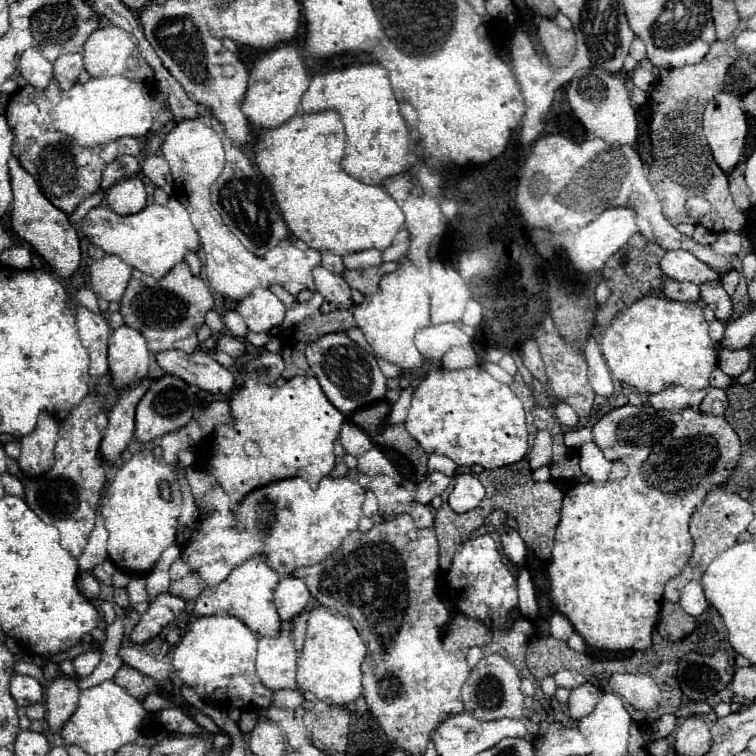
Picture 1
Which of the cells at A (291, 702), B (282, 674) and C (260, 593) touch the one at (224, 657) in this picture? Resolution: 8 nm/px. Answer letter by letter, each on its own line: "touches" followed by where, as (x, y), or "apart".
A: touches (273, 698)
B: touches (256, 670)
C: touches (240, 619)

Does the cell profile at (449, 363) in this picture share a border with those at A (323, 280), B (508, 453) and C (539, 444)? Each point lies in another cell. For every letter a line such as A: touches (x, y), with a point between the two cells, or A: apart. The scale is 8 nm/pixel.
A: apart
B: touches (455, 369)
C: apart

